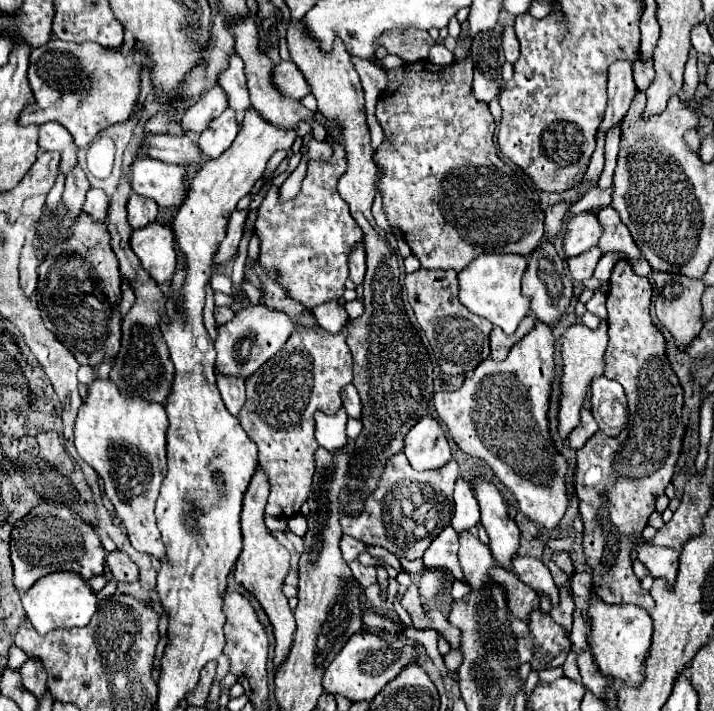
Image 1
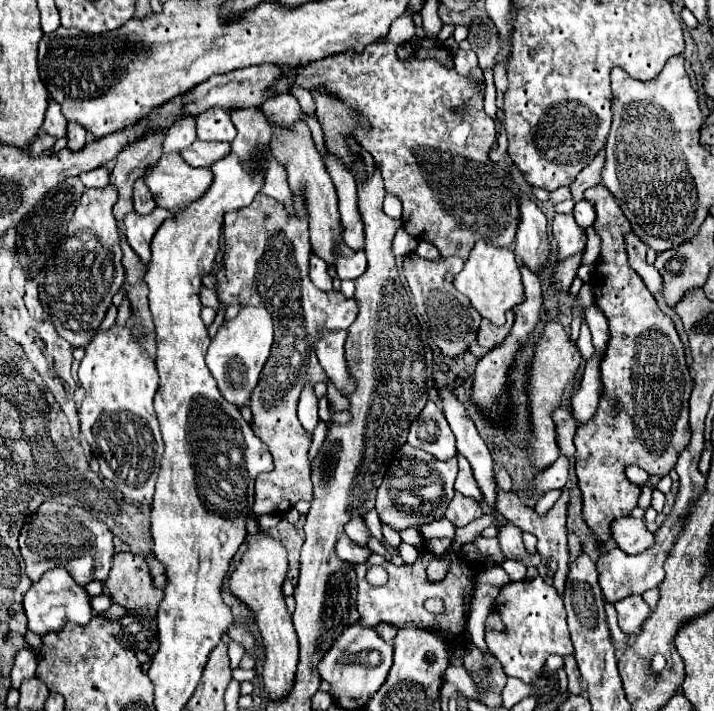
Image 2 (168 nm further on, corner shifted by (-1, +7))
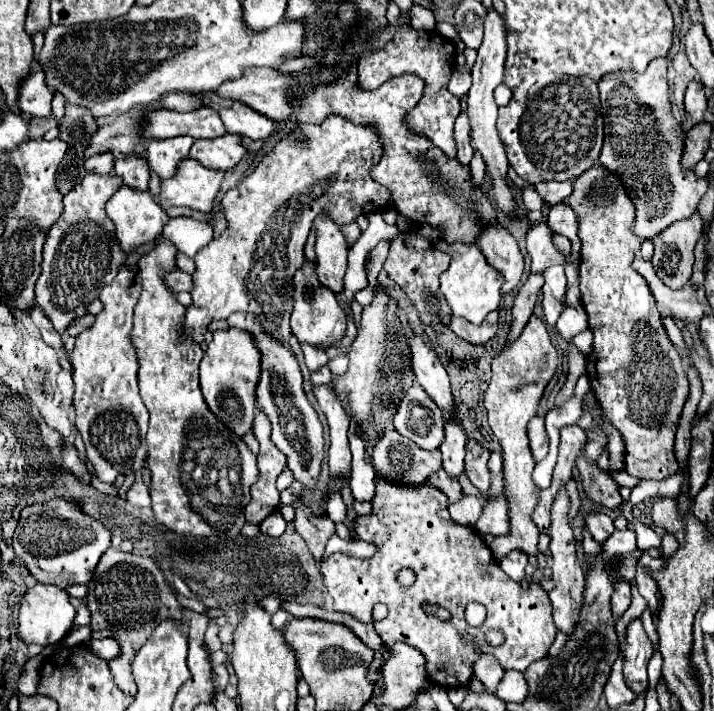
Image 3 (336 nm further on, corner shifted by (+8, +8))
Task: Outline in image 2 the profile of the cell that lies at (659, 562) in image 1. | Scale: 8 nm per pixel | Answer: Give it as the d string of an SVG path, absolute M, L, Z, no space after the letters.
M630 515L614 521L610 525L610 531L612 531L612 537L618 543L618 547L628 555L642 553L644 549L652 547L652 543L654 543L654 535L646 529L644 521L634 519Z

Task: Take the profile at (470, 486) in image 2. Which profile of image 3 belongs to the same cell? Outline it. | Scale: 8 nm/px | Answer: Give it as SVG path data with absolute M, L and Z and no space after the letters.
M449 424L445 426L445 440L441 444L443 454L443 468L449 478L459 480L461 474L465 474L465 442L467 436L461 428L461 424Z

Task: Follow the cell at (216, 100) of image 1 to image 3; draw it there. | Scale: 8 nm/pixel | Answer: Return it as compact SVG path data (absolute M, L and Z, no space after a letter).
M169 138L169 140L149 140L147 142L147 162L151 170L155 170L161 180L173 176L179 160L187 158L193 138Z

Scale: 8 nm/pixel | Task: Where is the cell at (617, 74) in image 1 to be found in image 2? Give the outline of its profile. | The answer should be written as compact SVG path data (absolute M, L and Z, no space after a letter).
M604 149L596 155L596 159L576 177L576 181L570 185L570 193L572 193L572 201L582 201L584 199L584 191L600 185L600 173L604 167Z

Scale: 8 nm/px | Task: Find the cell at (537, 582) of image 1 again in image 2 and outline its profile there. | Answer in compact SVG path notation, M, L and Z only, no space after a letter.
M506 523L504 527L500 527L500 531L498 531L498 543L500 543L500 549L502 549L502 553L504 553L506 559L516 559L516 561L522 561L522 563L534 565L534 567L540 565L540 555L530 555L524 549L522 531L516 525Z

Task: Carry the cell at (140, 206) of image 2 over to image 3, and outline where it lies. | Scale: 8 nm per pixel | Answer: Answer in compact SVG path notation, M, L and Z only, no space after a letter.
M125 156L125 158L117 158L115 160L115 174L119 178L123 178L123 184L129 186L131 190L149 190L147 182L149 182L149 166L145 158L139 156Z

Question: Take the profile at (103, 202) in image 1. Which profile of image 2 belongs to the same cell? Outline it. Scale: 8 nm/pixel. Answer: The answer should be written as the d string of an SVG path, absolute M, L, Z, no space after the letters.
M96 167L94 171L82 173L80 179L82 179L82 183L84 183L86 187L102 189L106 183L110 183L110 171L108 171L108 167Z

